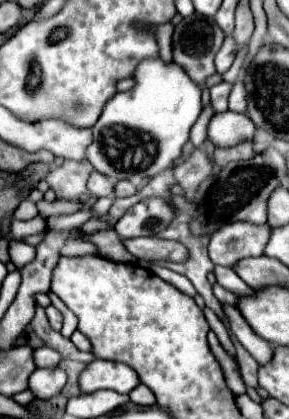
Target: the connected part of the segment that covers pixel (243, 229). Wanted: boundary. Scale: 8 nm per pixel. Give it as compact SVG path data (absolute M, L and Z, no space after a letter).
M234 222L216 230L210 238L210 260L218 266L234 268L242 258L262 256L270 228L250 222Z

